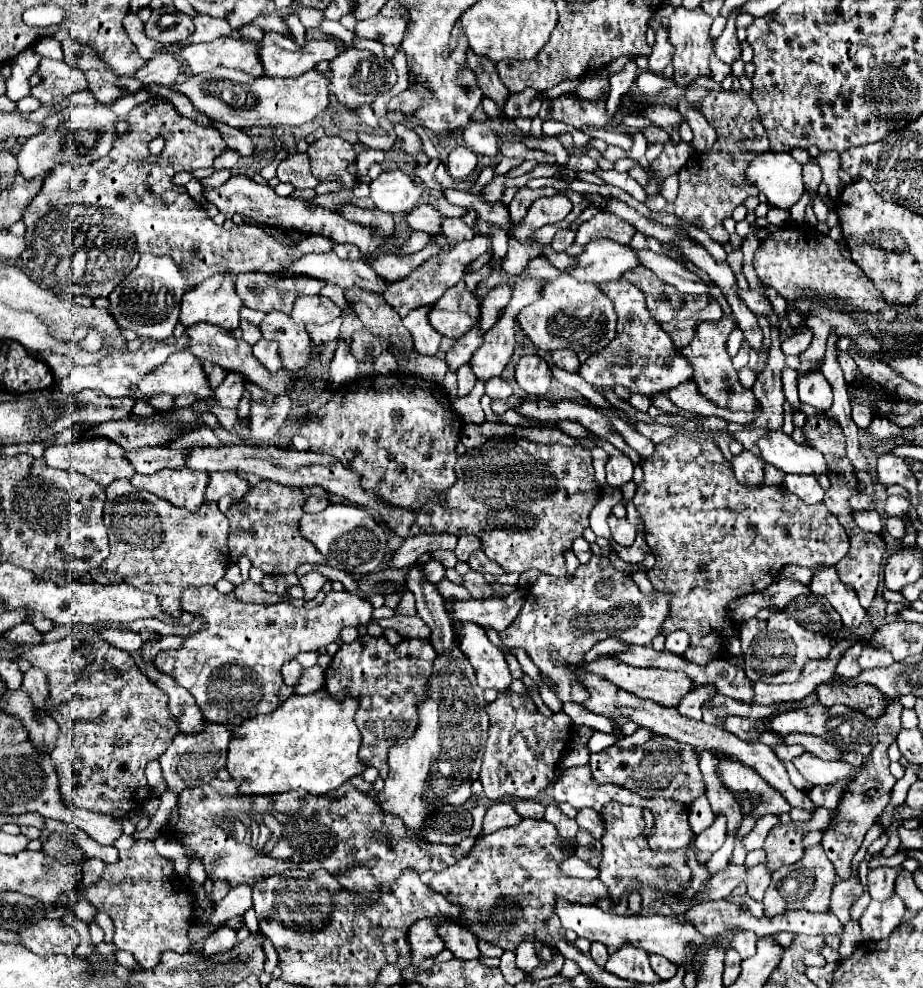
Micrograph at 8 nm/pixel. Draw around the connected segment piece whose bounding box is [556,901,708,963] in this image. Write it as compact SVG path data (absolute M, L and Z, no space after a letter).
M556 901L556 915L562 921L564 929L574 931L578 937L584 937L588 941L598 941L606 945L608 949L618 949L624 943L632 943L648 953L658 953L672 963L686 961L694 951L688 949L688 945L700 945L708 939L702 937L692 925L680 925L678 921L662 915L634 915L634 917L620 917L612 913L604 913L600 907L594 905L576 905L568 901Z

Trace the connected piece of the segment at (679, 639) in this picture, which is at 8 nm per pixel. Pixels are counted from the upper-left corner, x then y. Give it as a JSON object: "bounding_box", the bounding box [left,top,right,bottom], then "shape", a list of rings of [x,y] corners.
{"bounding_box":[666,631,690,655],"shape":[[[674,631],[666,637],[666,651],[670,651],[670,653],[682,655],[688,649],[688,645],[690,645],[690,637],[684,631]]]}

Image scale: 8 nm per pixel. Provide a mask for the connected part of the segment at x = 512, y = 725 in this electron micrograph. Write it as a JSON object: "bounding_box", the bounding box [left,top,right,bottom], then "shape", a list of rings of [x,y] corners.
{"bounding_box":[478,693,572,801],"shape":[[[498,693],[496,701],[486,703],[484,709],[490,719],[484,763],[478,773],[484,795],[492,801],[502,797],[536,797],[552,783],[552,767],[570,741],[572,719],[564,711],[546,717],[528,693]]]}

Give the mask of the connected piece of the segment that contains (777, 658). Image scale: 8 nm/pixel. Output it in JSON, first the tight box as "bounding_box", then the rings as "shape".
{"bounding_box":[744,607,832,683],"shape":[[[770,607],[770,617],[766,619],[766,627],[754,637],[746,661],[744,671],[750,681],[762,681],[762,683],[792,683],[800,675],[800,669],[812,659],[828,659],[828,653],[832,649],[830,637],[820,633],[810,633],[802,629],[796,619],[788,617],[786,611]]]}

